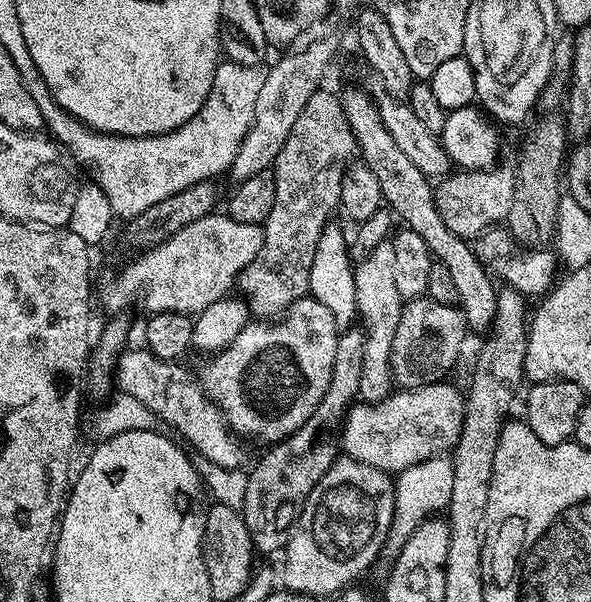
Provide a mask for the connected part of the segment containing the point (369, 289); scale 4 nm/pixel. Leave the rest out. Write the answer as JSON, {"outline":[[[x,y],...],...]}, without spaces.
{"outline":[[[389,241],[377,245],[375,249],[363,259],[354,264],[356,281],[356,309],[358,318],[361,320],[363,332],[367,335],[365,341],[365,358],[361,368],[361,385],[359,386],[359,399],[362,402],[373,404],[379,403],[393,391],[391,377],[391,354],[393,353],[393,337],[397,337],[397,321],[401,321],[404,299],[401,293],[397,293],[397,281],[395,275],[395,257],[393,245]]]}

